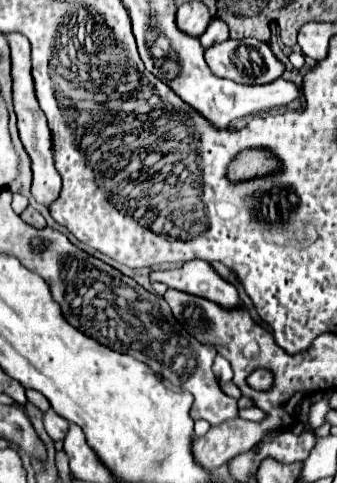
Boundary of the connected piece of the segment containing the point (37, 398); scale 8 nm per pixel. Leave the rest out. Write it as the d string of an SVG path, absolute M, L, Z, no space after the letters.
M26 389L26 397L28 397L28 401L30 403L34 403L40 411L48 411L50 409L50 403L48 403L48 399L40 393L40 391L34 391L34 389Z

